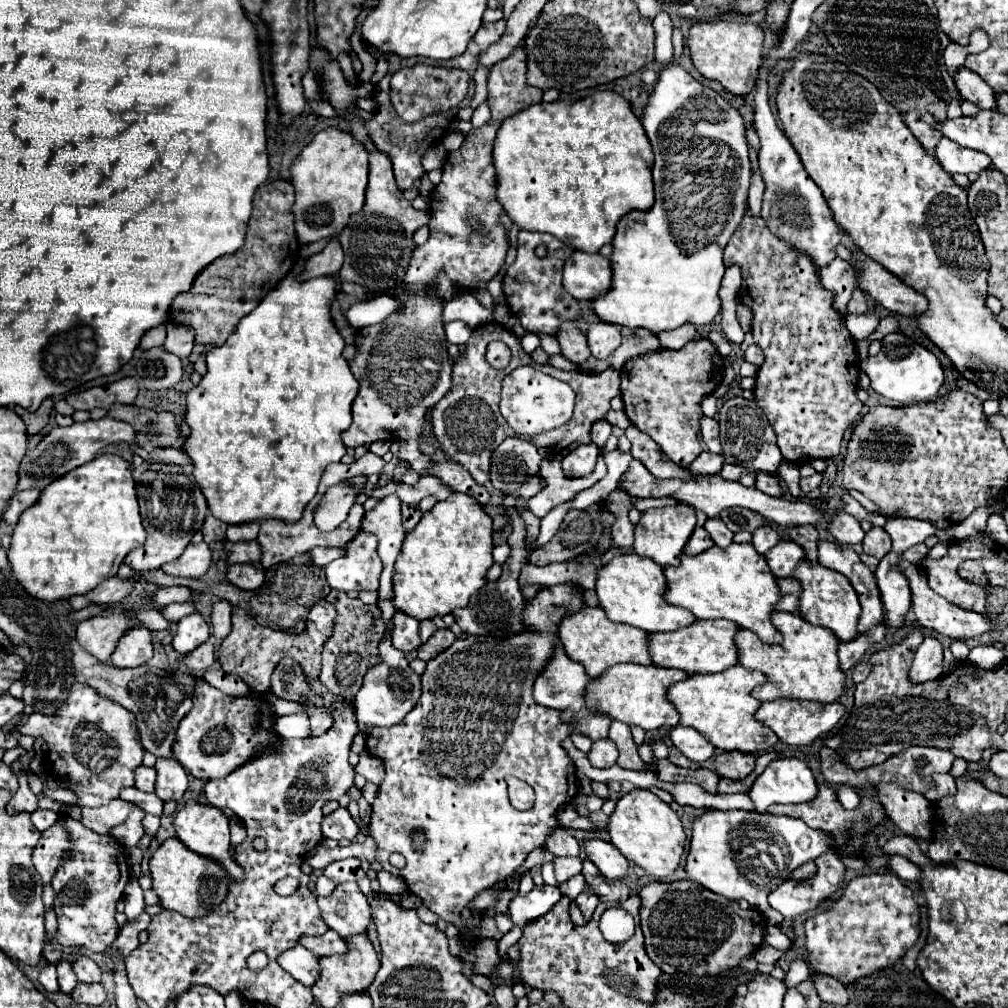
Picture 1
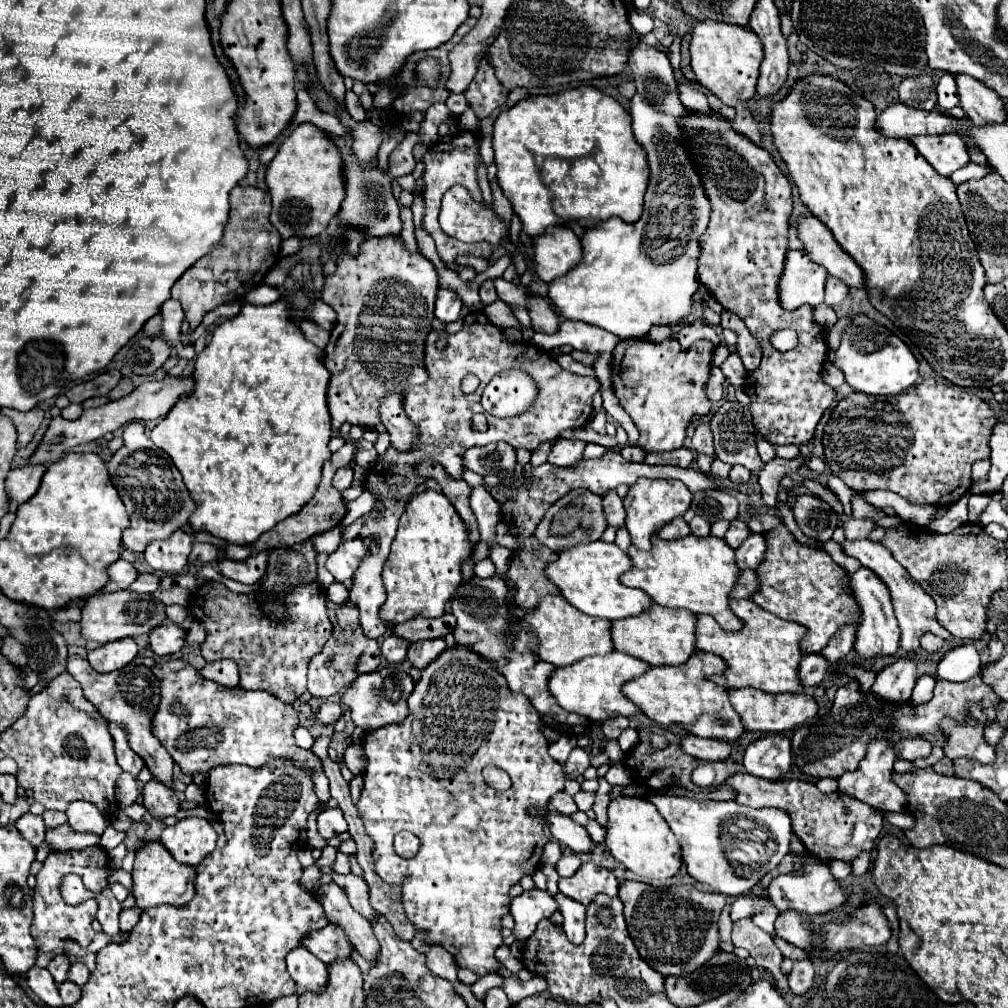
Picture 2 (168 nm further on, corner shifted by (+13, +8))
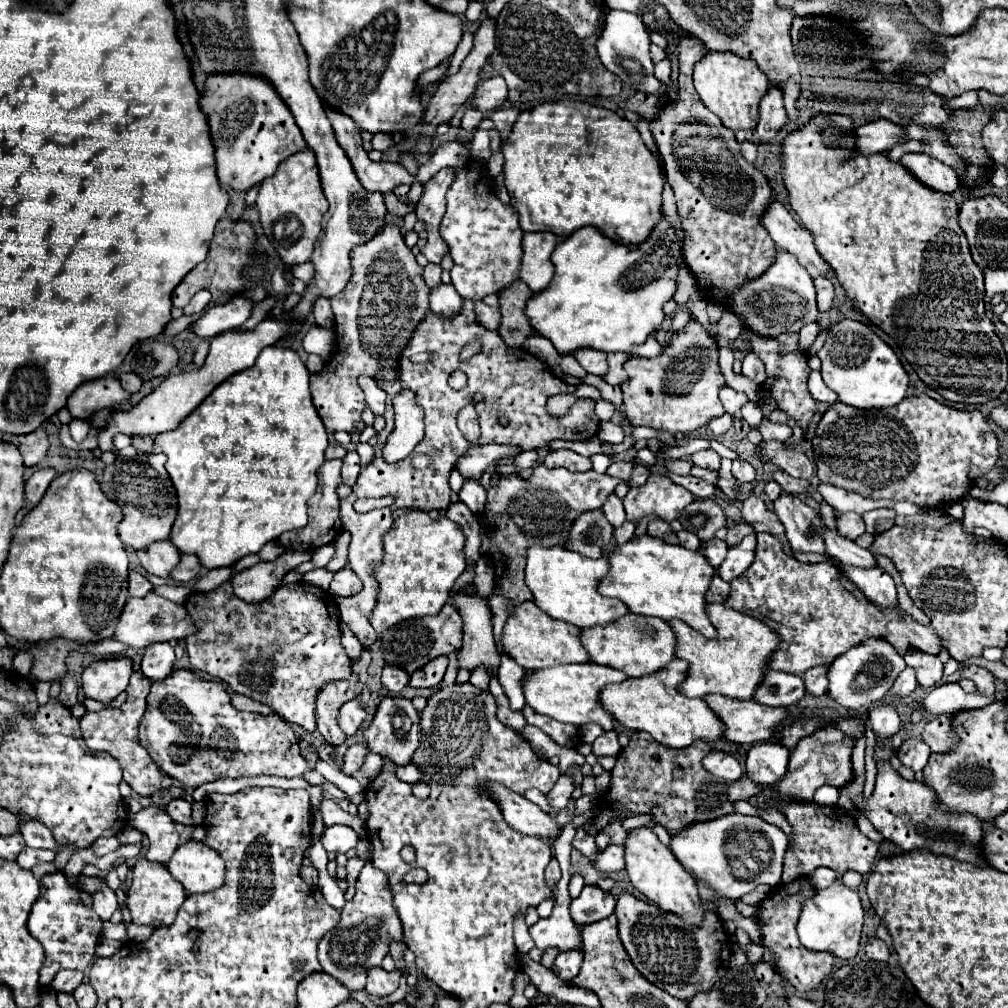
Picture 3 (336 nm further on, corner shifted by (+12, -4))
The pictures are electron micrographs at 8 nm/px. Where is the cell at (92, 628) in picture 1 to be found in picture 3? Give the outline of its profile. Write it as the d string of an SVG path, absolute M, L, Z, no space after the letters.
M151 592L149 596L127 600L127 604L119 616L119 622L117 622L115 640L125 642L131 648L147 648L149 644L155 644L155 642L169 642L169 640L187 638L195 630L197 628L195 628L191 616L187 614L187 610L181 604L175 604L167 598L161 598Z

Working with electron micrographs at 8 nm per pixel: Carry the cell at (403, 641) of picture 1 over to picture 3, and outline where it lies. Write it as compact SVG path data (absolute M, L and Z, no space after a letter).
M385 666L383 668L383 676L381 676L381 684L391 692L391 694L399 694L409 682L409 674L403 672L401 668L395 666Z

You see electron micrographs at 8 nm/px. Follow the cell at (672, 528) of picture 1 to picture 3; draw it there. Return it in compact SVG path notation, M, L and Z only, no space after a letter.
M651 472L645 486L629 488L623 498L627 520L641 520L647 514L657 514L661 520L677 520L681 510L693 502L693 494L673 484L669 478Z

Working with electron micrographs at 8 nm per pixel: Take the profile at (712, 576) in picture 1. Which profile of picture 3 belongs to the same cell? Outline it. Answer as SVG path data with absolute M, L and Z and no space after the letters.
M635 536L625 544L615 544L607 552L609 574L601 578L601 596L621 600L629 612L643 616L657 616L663 620L685 620L693 630L707 638L715 638L717 630L705 612L705 592L713 578L713 566L707 564L701 552L691 552L683 546L671 546L661 538Z

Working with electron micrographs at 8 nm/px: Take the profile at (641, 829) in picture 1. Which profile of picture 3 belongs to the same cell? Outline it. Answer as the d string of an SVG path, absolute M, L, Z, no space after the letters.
M641 826L629 832L629 838L625 842L625 862L627 862L627 874L631 878L631 884L647 900L655 902L663 912L681 916L681 920L685 920L687 924L701 924L707 906L701 904L695 880L683 870L683 866L673 856L673 852L659 842L659 838L653 834L651 828Z

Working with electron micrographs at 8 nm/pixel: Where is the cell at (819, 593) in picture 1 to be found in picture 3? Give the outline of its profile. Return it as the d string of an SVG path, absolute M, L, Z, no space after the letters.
M765 532L757 534L753 564L741 576L737 576L737 580L731 580L729 600L725 602L725 606L761 620L779 636L781 644L777 652L773 652L773 656L769 658L769 668L787 674L803 674L805 670L819 664L827 666L839 654L847 652L853 646L859 646L869 638L887 640L901 656L905 656L909 650L921 650L925 654L937 656L945 648L941 636L937 636L933 626L919 624L903 610L893 612L889 608L877 608L849 578L845 578L845 574L835 564L801 564L793 556L785 554L779 538Z

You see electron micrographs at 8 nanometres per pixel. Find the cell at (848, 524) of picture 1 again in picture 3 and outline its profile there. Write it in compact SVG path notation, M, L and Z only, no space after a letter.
M781 494L773 502L773 510L785 526L787 540L795 550L825 552L821 540L825 526L813 508L803 504L795 494Z

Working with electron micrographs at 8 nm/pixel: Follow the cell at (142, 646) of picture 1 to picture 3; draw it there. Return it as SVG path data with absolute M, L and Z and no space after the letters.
M129 658L91 662L81 676L83 694L85 698L109 704L121 692L125 692L131 674L133 674L133 662Z

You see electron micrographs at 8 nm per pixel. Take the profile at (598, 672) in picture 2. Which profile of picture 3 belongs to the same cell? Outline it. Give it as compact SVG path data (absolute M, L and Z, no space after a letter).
M591 662L567 664L567 666L553 666L553 668L541 668L541 670L531 672L523 680L523 694L525 694L527 704L539 714L545 714L559 722L567 722L575 726L597 722L603 726L603 730L611 730L615 720L599 704L599 690L605 684L615 684L623 680L627 680L627 676L615 668L607 668L607 666L599 666Z

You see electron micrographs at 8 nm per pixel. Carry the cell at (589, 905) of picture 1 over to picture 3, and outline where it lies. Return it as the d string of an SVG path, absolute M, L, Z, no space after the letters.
M571 950L571 952L561 952L553 964L553 972L565 982L565 984L571 984L571 980L579 974L579 968L581 968L581 962L583 962L583 952L579 950Z

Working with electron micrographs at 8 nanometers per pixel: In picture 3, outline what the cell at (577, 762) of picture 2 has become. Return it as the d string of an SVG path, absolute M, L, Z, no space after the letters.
M577 766L569 768L569 772L557 780L557 784L553 786L553 792L549 792L549 796L547 796L547 802L549 802L549 806L551 806L549 814L557 814L559 810L567 808L567 804L569 804L569 800L571 800L571 792L573 792L573 788L575 788L575 786L573 786L573 778L571 778L575 770L577 770Z

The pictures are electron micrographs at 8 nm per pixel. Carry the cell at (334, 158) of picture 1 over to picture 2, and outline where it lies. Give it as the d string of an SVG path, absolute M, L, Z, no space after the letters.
M300 124L278 148L278 154L268 164L266 184L272 196L270 220L282 238L306 236L314 238L322 234L330 220L338 214L346 196L344 184L344 158L336 144L336 138L326 136L314 124Z

